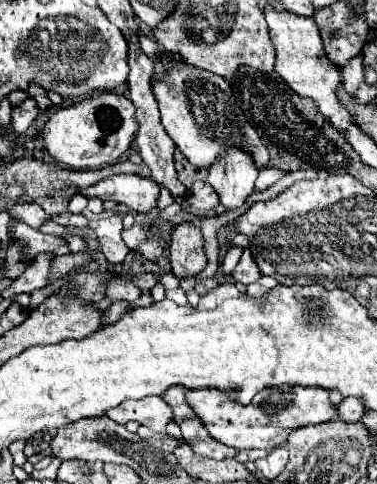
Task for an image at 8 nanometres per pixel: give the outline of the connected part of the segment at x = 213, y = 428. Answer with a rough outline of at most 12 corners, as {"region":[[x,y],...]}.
{"region":[[319,387],[259,391],[241,407],[187,391],[209,435],[237,451],[279,447],[337,413]]}

